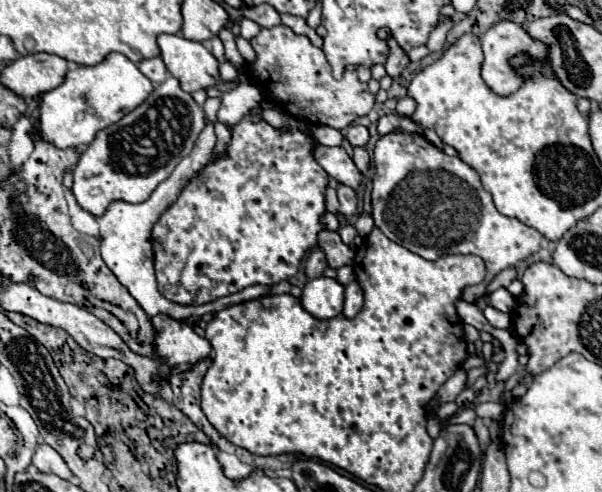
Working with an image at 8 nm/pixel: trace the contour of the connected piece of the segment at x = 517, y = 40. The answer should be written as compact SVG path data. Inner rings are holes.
M502 20L498 22L496 26L492 26L482 38L480 38L480 44L482 44L482 50L484 50L484 62L482 62L482 68L480 68L480 76L484 78L484 84L494 92L494 94L500 94L500 96L508 96L508 94L514 94L524 78L532 76L534 72L540 70L544 58L546 58L546 46L542 42L536 42L528 36L528 32L520 26L520 24L514 24L514 22L508 22L508 20ZM520 52L526 52L530 56L530 60L534 62L532 66L524 66L524 68L518 68L514 70L508 62L510 56L514 54L520 54Z

